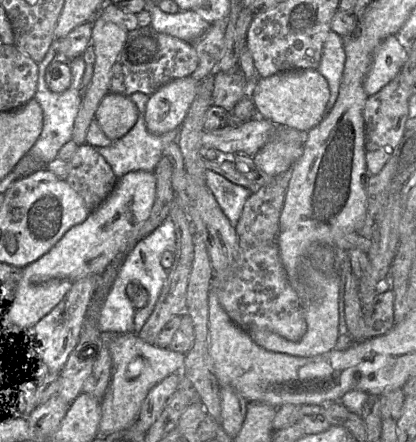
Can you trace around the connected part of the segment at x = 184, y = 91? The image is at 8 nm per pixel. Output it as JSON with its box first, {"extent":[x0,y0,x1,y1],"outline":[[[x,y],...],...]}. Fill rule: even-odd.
{"extent":[145,76,198,134],"outline":[[[186,76],[165,84],[150,95],[145,109],[148,131],[164,134],[178,130],[196,96],[198,83]]]}

